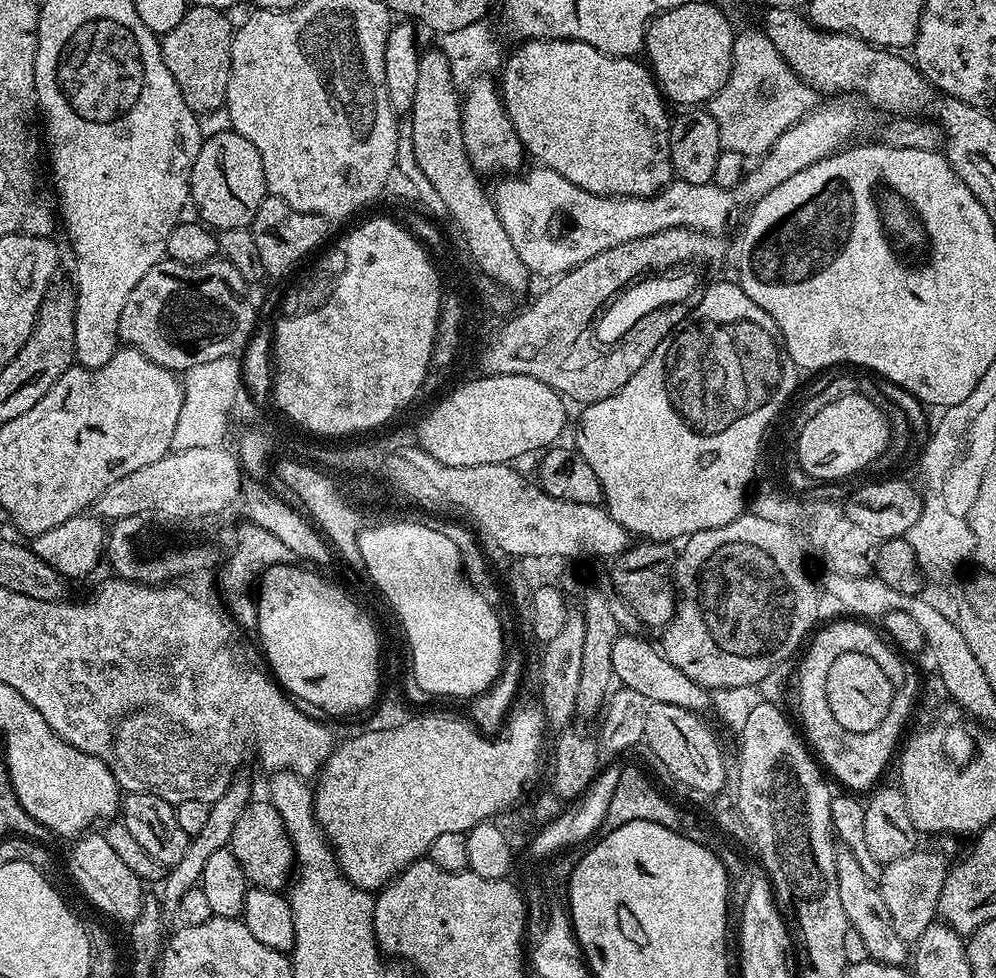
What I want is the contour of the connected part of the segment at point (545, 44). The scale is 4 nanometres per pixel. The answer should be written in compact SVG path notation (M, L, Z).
M524 40L512 53L507 53L506 59L503 61L502 67L498 72L498 87L500 89L500 96L504 100L504 109L506 114L510 118L510 122L514 126L514 130L518 134L520 141L524 146L525 153L529 157L537 156L539 163L543 167L554 170L558 174L562 174L562 178L566 178L570 182L574 182L574 186L578 186L582 190L590 190L594 194L599 196L652 196L656 192L662 191L667 184L671 184L674 179L674 173L672 171L672 159L670 158L670 142L668 141L668 129L670 127L670 115L664 109L664 104L666 105L665 97L662 95L660 90L660 85L656 83L656 77L652 75L651 71L643 63L639 64L639 59L629 58L627 56L611 56L606 54L602 50L598 50L594 46L590 46L586 42L578 42L577 40Z

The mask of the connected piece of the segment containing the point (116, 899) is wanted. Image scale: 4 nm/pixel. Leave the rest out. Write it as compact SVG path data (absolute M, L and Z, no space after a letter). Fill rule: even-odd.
M92 830L79 837L72 848L72 857L68 860L68 868L76 879L84 896L100 912L121 920L124 926L130 926L137 918L144 905L145 885L129 870L99 831Z

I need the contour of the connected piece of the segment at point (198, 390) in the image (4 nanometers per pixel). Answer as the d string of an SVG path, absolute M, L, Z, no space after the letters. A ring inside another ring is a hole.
M236 356L218 358L215 362L202 362L202 366L194 366L183 373L182 383L184 385L184 401L182 410L178 414L178 426L174 426L173 445L176 448L193 448L194 446L217 446L224 436L224 432L229 427L229 423L224 420L223 413L229 409L230 402L233 401L236 382L241 378L241 361Z

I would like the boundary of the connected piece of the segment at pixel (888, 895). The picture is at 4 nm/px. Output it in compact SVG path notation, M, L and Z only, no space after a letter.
M917 850L883 865L878 887L886 907L890 909L890 918L894 922L894 930L898 930L898 938L915 942L922 930L926 930L926 926L937 919L938 898L942 894L942 882L948 870L945 857L935 850Z

